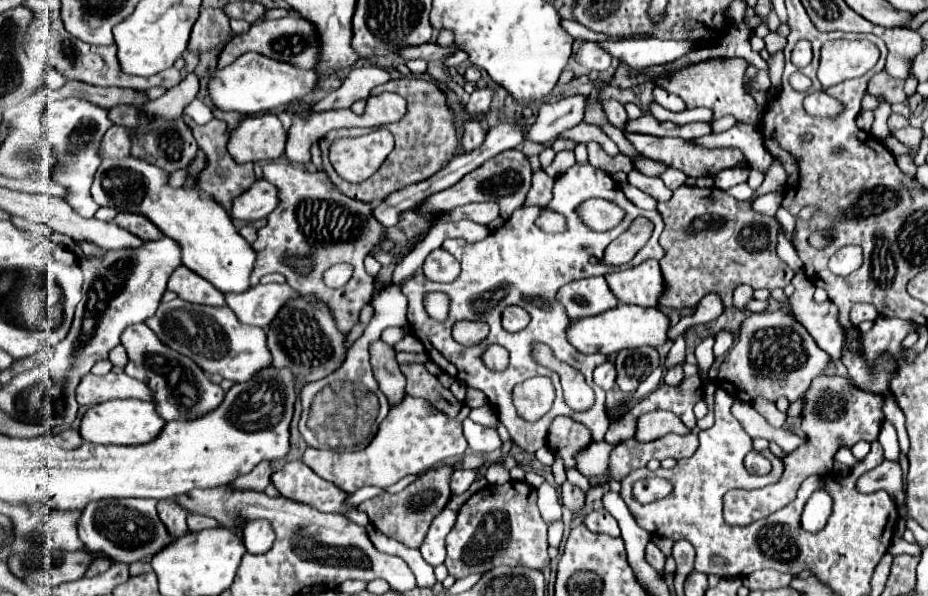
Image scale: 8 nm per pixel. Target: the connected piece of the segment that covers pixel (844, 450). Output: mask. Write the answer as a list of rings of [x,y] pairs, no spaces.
[[[843,446],[838,450],[834,457],[834,460],[850,468],[859,462],[859,460],[856,459],[851,453],[850,448],[846,446]]]

